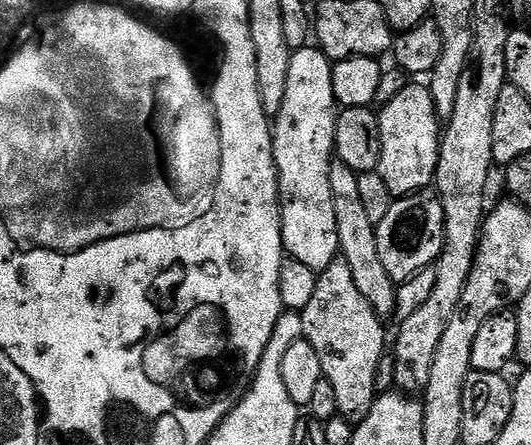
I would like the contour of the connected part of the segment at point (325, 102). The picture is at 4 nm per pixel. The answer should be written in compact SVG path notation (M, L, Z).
M308 47L292 52L289 63L289 79L285 87L285 103L273 119L273 155L275 170L279 176L279 218L281 235L286 256L322 271L339 257L339 240L337 239L337 215L333 215L333 191L329 191L331 162L335 156L335 118L337 106L333 95L333 75L331 58L325 56L322 49Z

